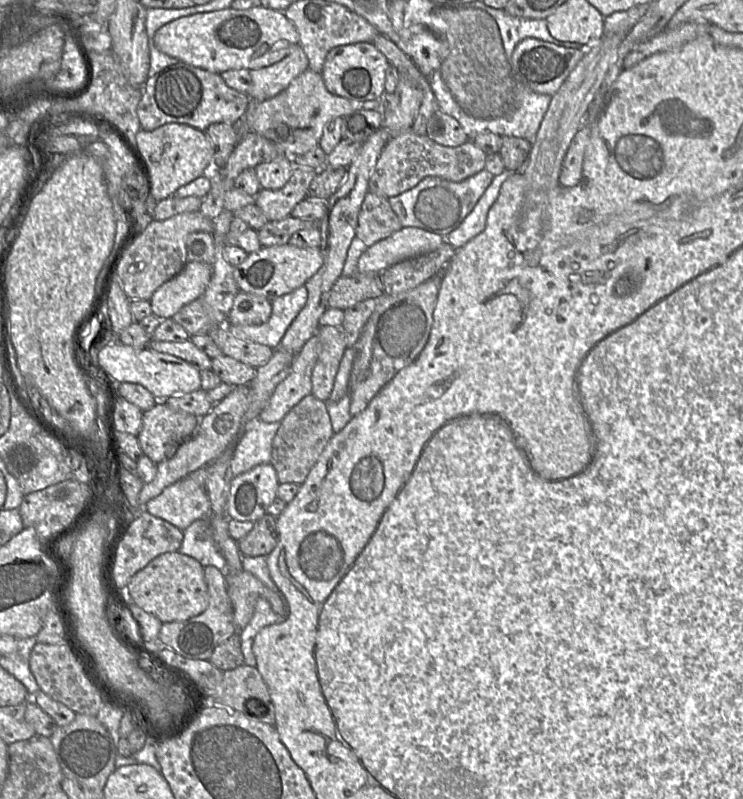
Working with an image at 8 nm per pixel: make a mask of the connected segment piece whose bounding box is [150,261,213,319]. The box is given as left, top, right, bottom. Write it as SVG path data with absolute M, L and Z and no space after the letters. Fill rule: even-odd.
M201 261L187 262L179 274L153 293L152 313L160 319L172 318L183 306L201 297L211 280L212 266Z

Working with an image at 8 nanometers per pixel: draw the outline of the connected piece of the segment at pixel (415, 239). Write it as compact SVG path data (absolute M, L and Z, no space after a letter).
M402 227L363 252L358 259L358 272L382 273L398 262L436 250L445 240L417 227Z

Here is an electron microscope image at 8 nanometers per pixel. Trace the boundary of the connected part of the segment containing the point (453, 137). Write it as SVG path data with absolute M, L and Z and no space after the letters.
M436 110L428 120L425 135L449 147L457 147L470 140L459 122L441 110Z

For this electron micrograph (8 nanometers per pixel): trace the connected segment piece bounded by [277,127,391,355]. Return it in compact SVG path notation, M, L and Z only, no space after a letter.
M380 127L370 135L362 144L347 167L347 176L336 192L326 201L326 212L319 222L321 232L320 251L323 256L323 264L320 269L309 278L304 284L308 291L306 305L290 324L279 348L293 355L297 355L306 342L315 334L320 327L319 321L325 311L329 308L328 301L331 288L338 278L342 275L342 270L346 262L348 249L353 238L356 236L358 215L365 195L369 191L368 182L376 162L390 140L389 132Z

